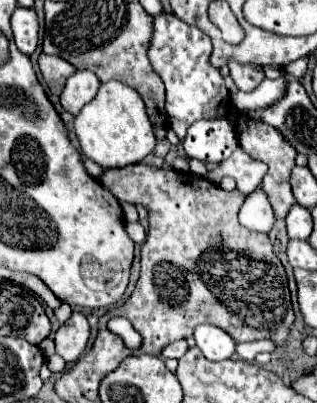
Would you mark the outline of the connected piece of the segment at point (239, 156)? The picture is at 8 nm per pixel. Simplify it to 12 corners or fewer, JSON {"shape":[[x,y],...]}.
{"shape":[[242,148],[224,160],[207,179],[219,185],[232,176],[242,194],[258,188],[268,166]]}

